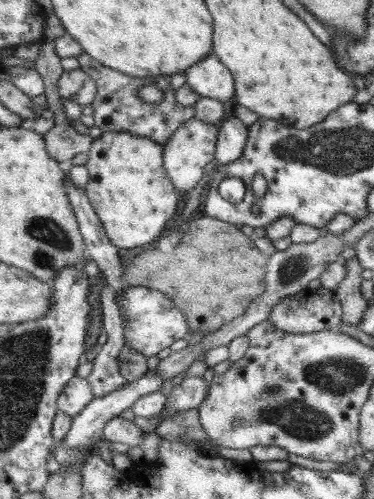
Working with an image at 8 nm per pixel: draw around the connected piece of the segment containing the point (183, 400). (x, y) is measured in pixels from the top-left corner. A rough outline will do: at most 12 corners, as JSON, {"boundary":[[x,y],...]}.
{"boundary":[[203,377],[184,378],[167,396],[160,420],[199,407],[208,394]]}

